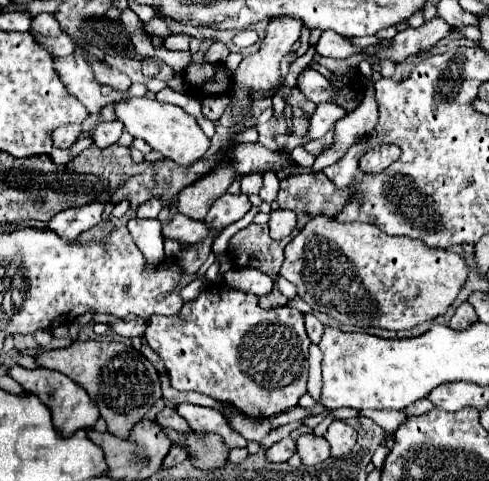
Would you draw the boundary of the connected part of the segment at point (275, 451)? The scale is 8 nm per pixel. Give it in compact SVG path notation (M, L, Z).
M283 438L281 442L273 444L269 450L267 450L267 458L271 462L287 462L291 456L295 454L295 442L291 438Z

